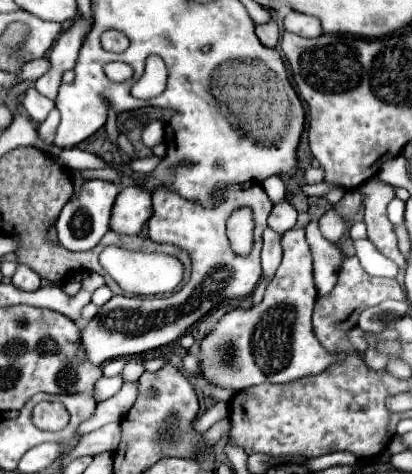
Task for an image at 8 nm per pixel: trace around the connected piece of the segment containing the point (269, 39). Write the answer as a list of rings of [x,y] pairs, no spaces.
[[[270,19],[270,21],[264,23],[264,25],[256,25],[256,35],[258,35],[258,39],[260,39],[266,47],[276,47],[276,43],[278,43],[278,39],[280,39],[280,29],[278,29],[276,21]]]

